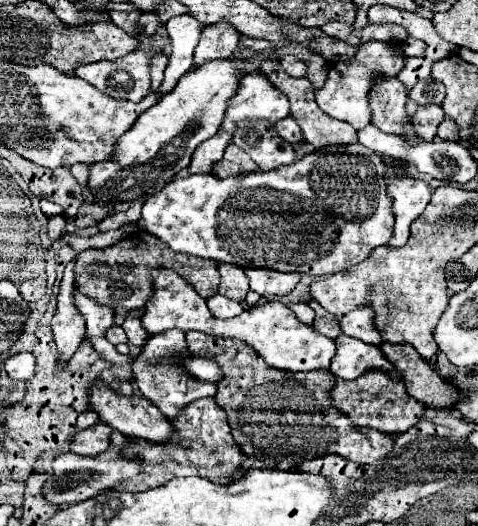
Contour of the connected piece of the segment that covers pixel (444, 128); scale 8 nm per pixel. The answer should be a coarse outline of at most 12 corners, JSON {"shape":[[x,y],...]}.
{"shape":[[445,117],[437,129],[437,137],[459,141],[457,125]]}

